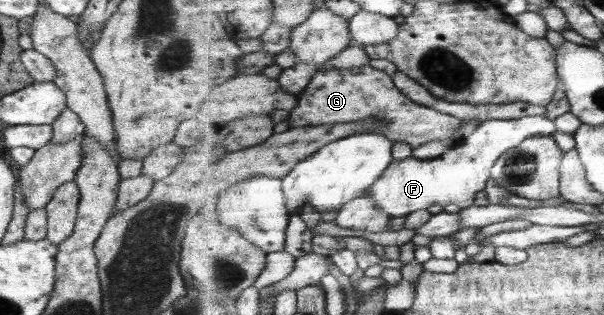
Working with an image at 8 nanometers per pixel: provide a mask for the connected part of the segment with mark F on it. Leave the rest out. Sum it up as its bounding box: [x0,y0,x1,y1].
[368,115,558,217]

